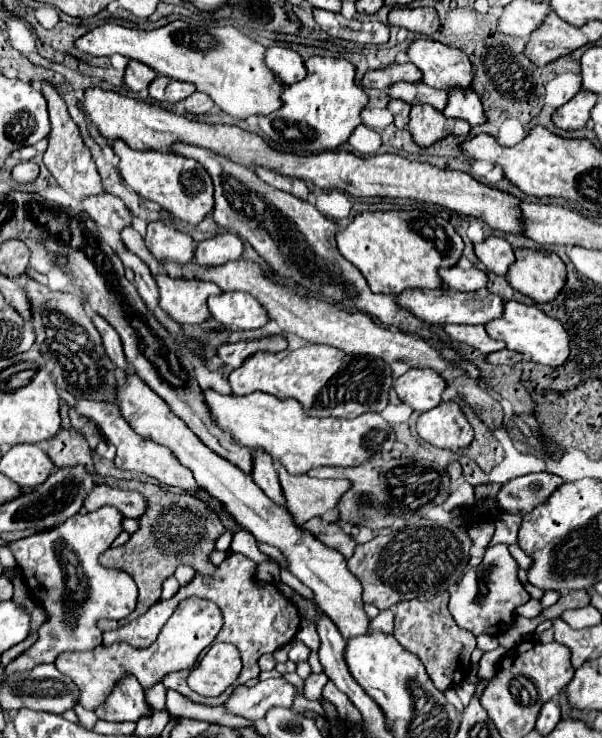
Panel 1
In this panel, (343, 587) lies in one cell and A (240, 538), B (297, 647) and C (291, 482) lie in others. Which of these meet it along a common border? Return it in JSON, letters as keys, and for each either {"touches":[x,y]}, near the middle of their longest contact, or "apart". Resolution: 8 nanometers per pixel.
{"A":{"touches":[251,534]},"B":"apart","C":{"touches":[290,516]}}

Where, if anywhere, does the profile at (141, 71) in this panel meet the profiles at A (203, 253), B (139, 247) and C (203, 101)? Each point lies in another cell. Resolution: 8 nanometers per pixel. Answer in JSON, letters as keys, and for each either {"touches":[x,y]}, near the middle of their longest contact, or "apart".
{"A":"apart","B":"apart","C":"apart"}

